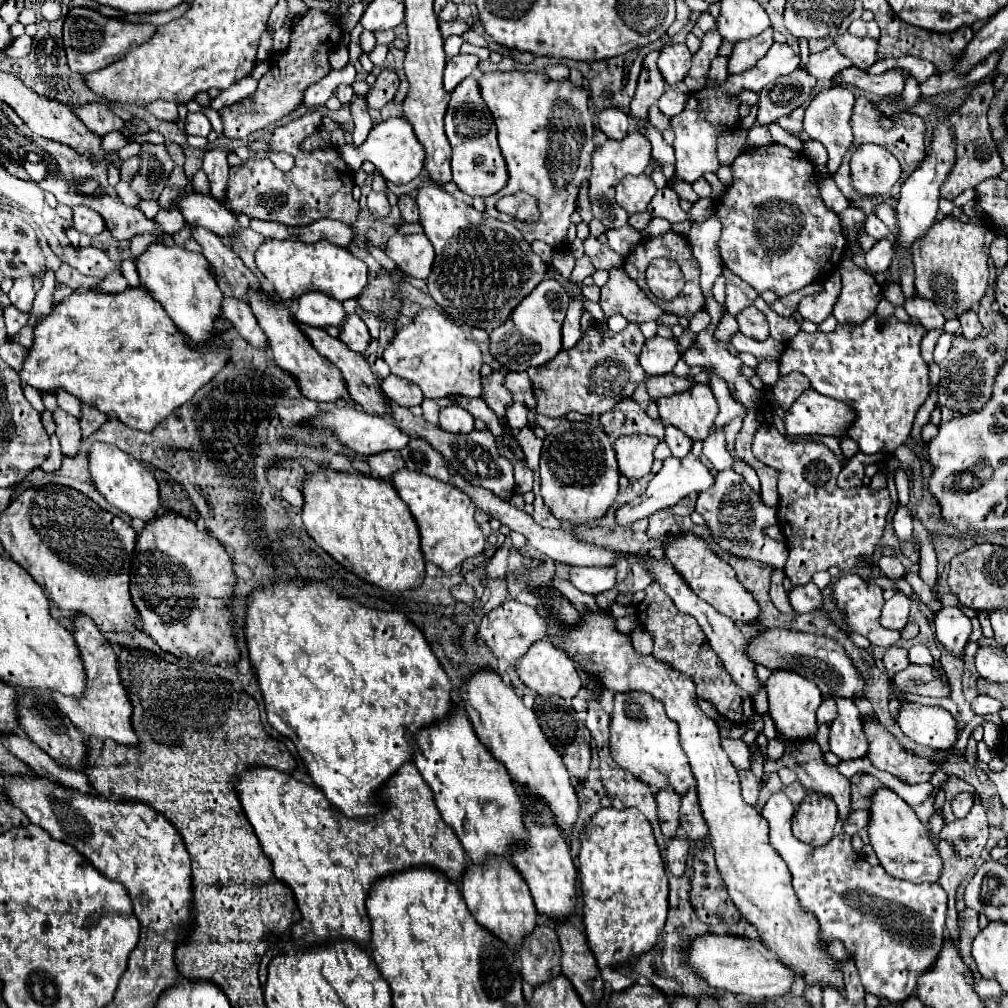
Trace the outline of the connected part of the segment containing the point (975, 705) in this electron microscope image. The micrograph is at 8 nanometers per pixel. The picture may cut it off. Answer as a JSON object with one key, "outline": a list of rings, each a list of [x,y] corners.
{"outline":[[[978,695],[972,701],[972,711],[976,715],[990,715],[990,713],[998,713],[1000,711],[1000,703],[988,695]]]}

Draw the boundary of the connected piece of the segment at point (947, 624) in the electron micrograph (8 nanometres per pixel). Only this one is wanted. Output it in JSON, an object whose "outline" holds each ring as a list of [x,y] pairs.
{"outline":[[[954,605],[954,607],[942,607],[936,613],[934,619],[934,627],[936,627],[936,635],[938,641],[956,657],[964,659],[964,645],[968,643],[970,637],[970,619],[964,615],[964,611]]]}

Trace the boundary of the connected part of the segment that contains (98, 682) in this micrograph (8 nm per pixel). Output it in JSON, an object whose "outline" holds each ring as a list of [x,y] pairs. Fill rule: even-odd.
{"outline":[[[76,617],[74,621],[74,639],[78,643],[84,667],[86,667],[86,695],[82,699],[74,697],[64,697],[60,693],[54,693],[54,701],[58,709],[88,737],[96,739],[112,739],[120,745],[136,747],[138,745],[138,735],[132,727],[132,703],[128,697],[128,691],[124,689],[120,681],[120,671],[118,671],[118,655],[112,647],[112,643],[102,635],[102,631],[94,625],[90,617]]]}

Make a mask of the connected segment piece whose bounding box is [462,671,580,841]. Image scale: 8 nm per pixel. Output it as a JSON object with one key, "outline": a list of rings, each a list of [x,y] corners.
{"outline":[[[494,671],[474,673],[470,681],[462,687],[462,699],[480,743],[486,745],[494,759],[498,759],[506,767],[522,795],[540,799],[544,801],[544,805],[548,805],[548,809],[554,815],[556,827],[564,833],[566,841],[570,841],[580,803],[568,769],[560,753],[550,745],[550,741],[542,733],[534,711],[528,709],[516,695],[516,691],[508,687],[502,681],[502,677]]]}

